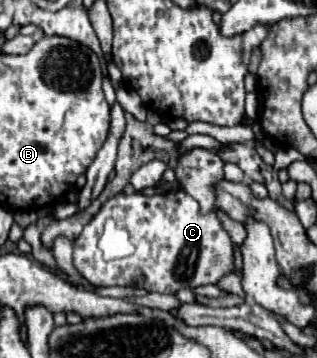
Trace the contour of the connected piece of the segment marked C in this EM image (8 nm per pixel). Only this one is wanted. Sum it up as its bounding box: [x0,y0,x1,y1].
[74,190,234,294]

